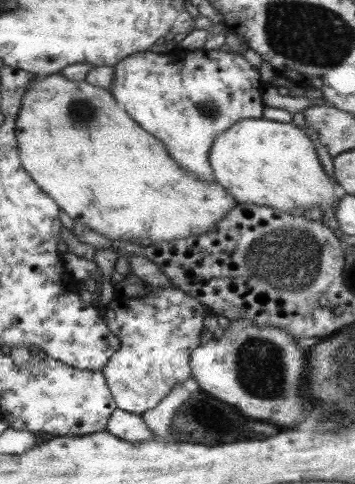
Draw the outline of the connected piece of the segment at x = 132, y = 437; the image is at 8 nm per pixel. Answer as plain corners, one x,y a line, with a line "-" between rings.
115,408
106,421
105,430
111,435
128,442
144,442
153,440
141,416

